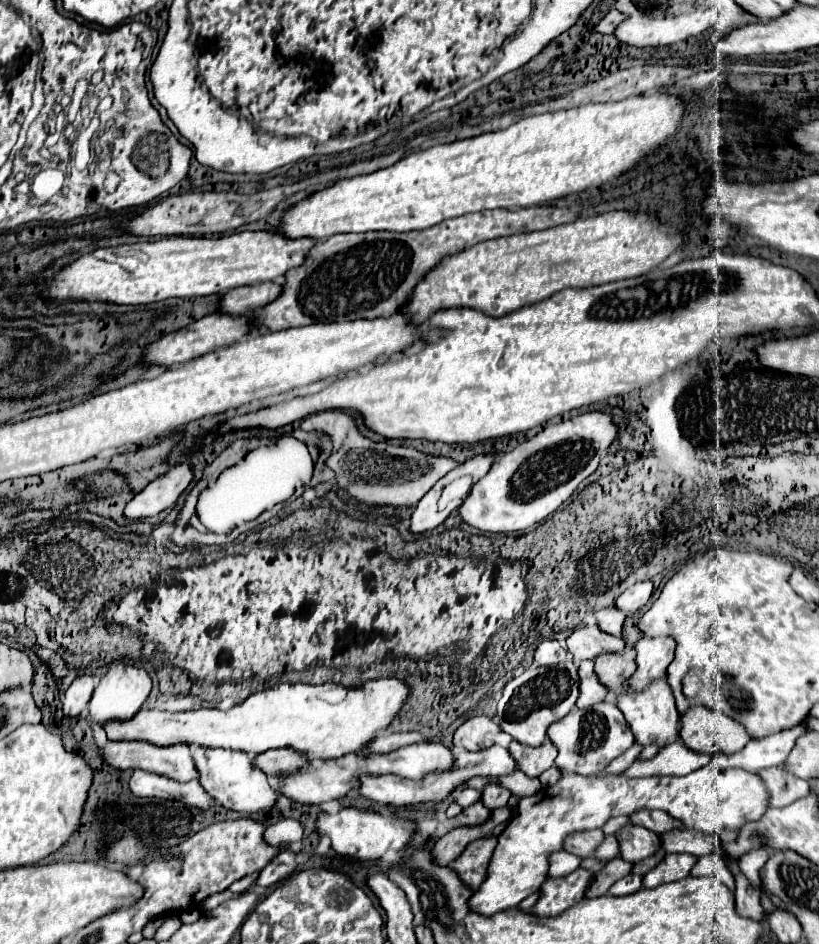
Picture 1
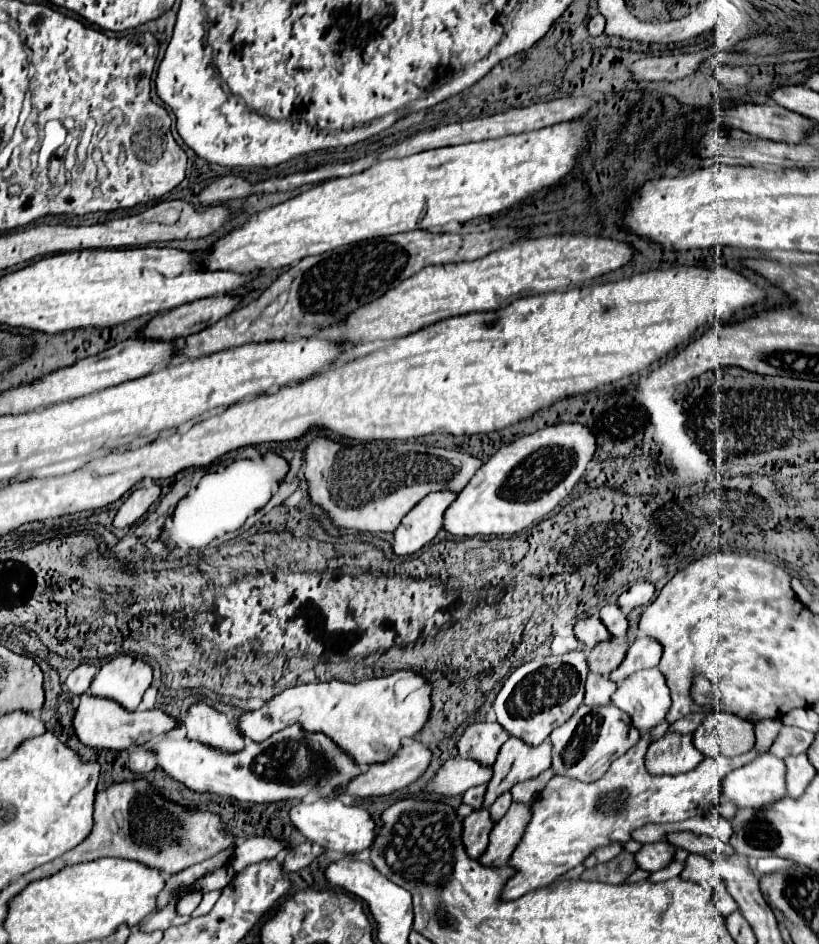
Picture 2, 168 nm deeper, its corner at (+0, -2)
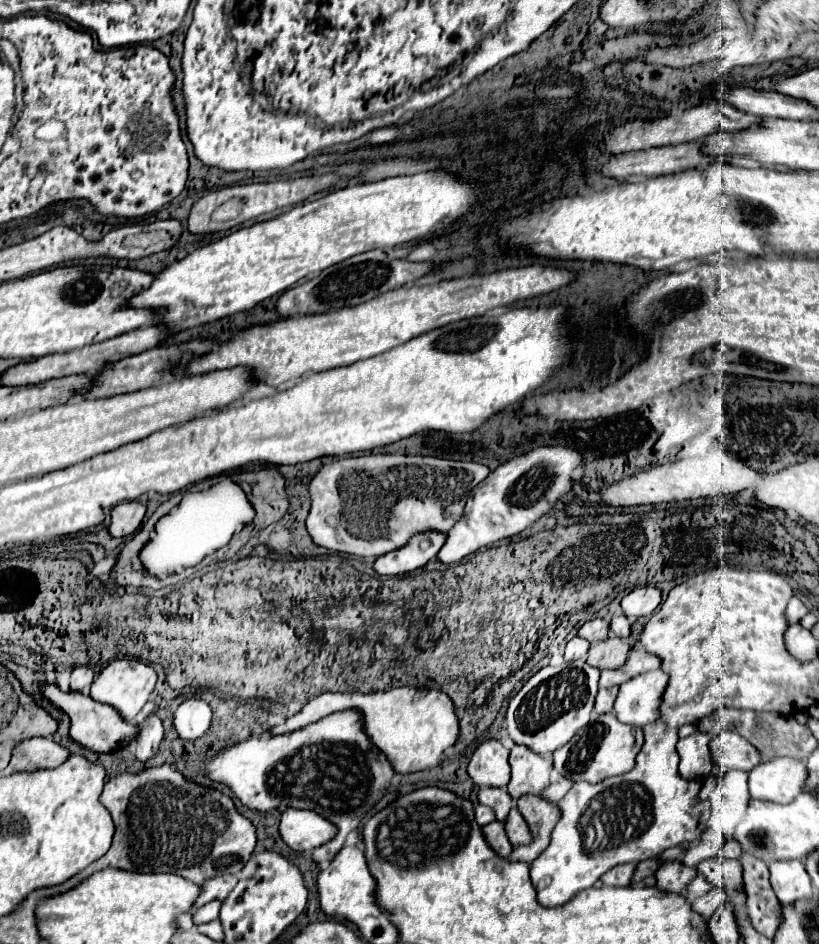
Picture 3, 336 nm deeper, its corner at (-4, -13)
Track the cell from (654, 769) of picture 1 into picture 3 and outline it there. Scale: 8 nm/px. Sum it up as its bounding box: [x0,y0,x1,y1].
[678,732,714,778]

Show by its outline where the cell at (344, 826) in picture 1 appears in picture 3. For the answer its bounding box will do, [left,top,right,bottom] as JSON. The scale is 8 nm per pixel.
[278,808,336,852]

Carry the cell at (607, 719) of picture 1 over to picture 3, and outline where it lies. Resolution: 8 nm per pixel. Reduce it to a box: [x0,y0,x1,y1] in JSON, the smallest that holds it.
[554,714,642,784]

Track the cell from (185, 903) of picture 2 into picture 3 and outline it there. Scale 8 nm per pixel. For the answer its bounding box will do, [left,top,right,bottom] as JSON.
[194,900,222,924]

